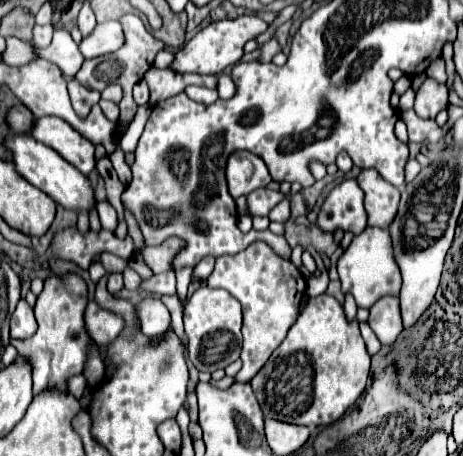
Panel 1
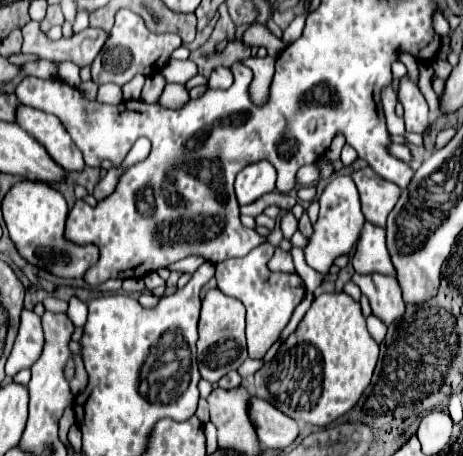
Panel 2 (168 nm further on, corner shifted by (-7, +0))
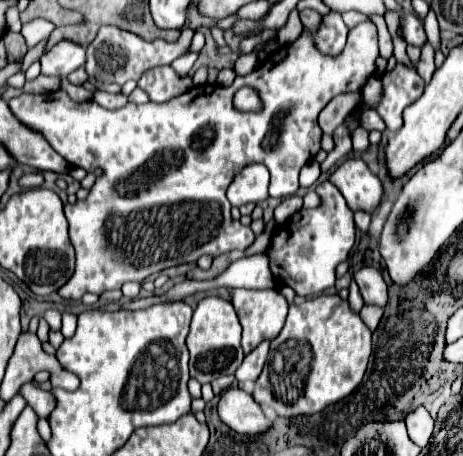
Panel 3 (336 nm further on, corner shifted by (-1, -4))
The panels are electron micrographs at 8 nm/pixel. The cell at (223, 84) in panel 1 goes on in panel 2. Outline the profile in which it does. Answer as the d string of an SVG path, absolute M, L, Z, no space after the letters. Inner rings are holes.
M222 66L216 68L212 72L212 76L208 78L208 86L212 90L226 90L226 88L230 88L232 86L232 72L228 68L222 68Z

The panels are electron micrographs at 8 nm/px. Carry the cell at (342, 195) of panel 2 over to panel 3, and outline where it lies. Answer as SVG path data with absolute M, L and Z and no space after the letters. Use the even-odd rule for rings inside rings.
M328 180L319 184L316 192L321 199L320 208L314 208L314 210L300 208L298 212L290 216L288 226L286 224L276 225L271 243L266 248L272 275L278 278L280 284L290 286L296 292L296 296L316 296L324 292L326 288L332 288L336 280L336 266L348 258L350 248L354 246L354 214L348 208L344 196Z

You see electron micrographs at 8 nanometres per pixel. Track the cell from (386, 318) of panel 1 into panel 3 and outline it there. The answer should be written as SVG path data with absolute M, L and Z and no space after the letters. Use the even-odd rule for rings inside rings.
M366 266L366 268L358 270L354 274L354 280L356 280L358 288L360 288L360 294L362 294L364 302L386 306L386 302L388 302L388 286L386 286L386 282L382 280L382 274L376 268Z

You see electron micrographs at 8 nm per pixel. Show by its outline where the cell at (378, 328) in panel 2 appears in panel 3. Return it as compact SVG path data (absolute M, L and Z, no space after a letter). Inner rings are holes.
M364 304L364 308L360 310L360 316L362 316L364 324L366 324L370 330L374 330L374 328L378 326L380 318L382 318L382 312L384 312L384 308L380 308L380 306L376 306L376 304Z

